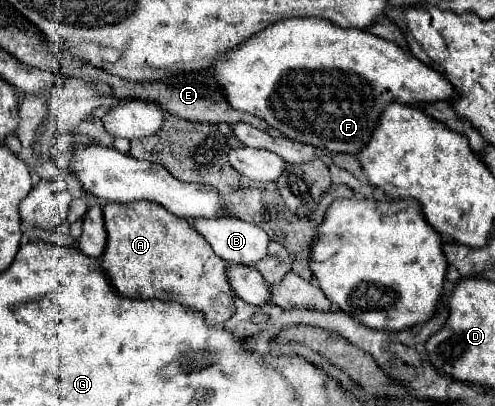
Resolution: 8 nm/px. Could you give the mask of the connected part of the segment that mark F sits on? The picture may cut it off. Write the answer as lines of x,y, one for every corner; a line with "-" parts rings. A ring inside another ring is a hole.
290,17
286,21
276,21
262,33
248,37
238,51
218,57
208,71
214,73
218,85
226,89
224,97
230,105
234,105
234,109
264,119
270,127
276,127
292,141
314,145
332,153
352,155
368,143
374,125
388,103
398,101
406,105
422,105
452,101
456,95
446,77
418,61
410,51
382,37
374,37
368,31
344,29
318,17

